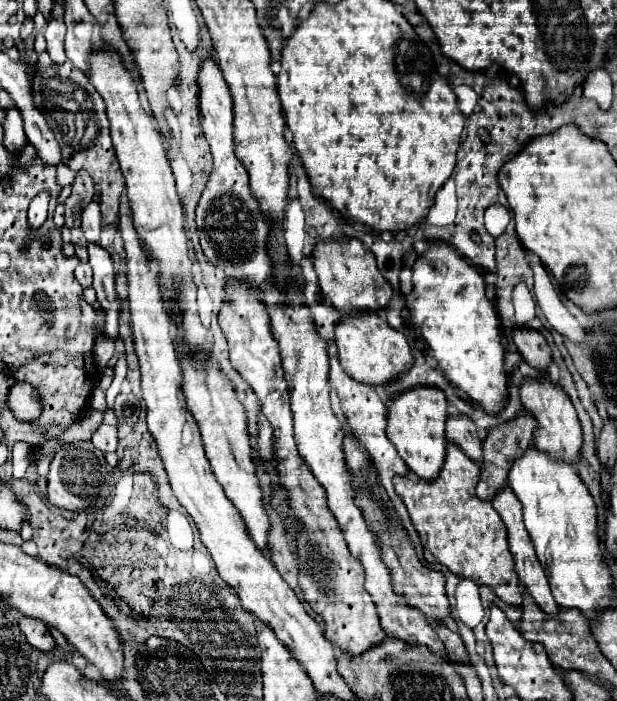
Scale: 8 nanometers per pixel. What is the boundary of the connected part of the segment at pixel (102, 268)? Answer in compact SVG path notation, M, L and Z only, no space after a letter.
M88 243L88 263L92 265L94 271L94 289L98 295L98 303L100 307L106 311L106 327L104 333L108 337L118 337L118 311L120 305L116 301L116 291L114 291L114 261L110 257L110 253L96 245L96 243Z

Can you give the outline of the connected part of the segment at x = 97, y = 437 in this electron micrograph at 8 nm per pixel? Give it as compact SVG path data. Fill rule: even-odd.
M102 423L98 427L98 431L92 435L92 443L106 455L106 453L114 453L116 445L118 445L118 435L116 435L116 427Z

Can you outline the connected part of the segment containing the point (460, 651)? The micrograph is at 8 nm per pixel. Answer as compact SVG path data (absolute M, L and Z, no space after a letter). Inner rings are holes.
M436 623L436 625L434 625L434 631L436 631L436 635L440 637L440 641L444 643L446 653L448 653L450 659L460 661L460 663L466 663L466 661L468 661L464 643L462 643L462 639L460 639L460 635L458 635L456 631L448 629L446 623Z

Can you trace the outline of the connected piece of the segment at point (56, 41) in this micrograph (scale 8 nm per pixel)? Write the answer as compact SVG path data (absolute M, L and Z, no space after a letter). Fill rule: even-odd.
M54 5L50 19L46 21L44 27L44 37L48 43L48 55L56 65L62 65L66 61L64 55L64 35L66 35L66 27L64 27L64 9L62 5Z

